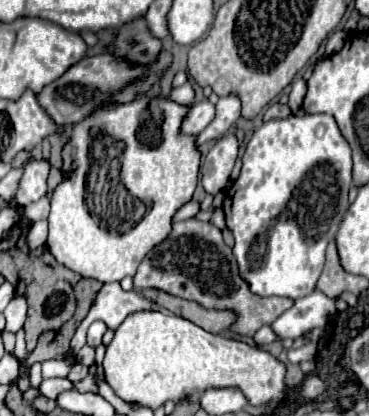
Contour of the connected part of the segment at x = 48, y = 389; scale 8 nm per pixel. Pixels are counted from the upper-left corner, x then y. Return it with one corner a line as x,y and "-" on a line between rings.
44,378
42,384
40,384
40,388
38,388
38,392
40,392
42,396
54,400
54,394
58,392
58,384
56,384
56,380
54,380
54,378
48,378
48,380

